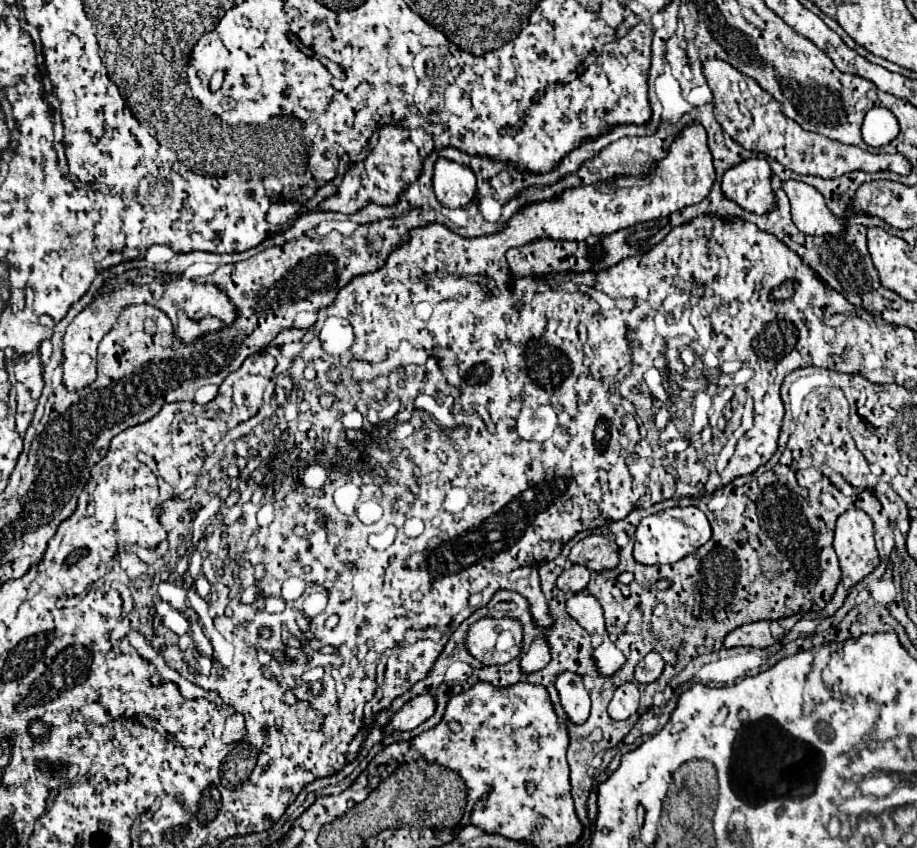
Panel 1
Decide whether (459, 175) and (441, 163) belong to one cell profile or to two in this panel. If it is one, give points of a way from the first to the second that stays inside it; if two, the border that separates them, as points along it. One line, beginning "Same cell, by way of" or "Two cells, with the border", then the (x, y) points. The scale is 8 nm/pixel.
Same cell, by way of (450, 172)

